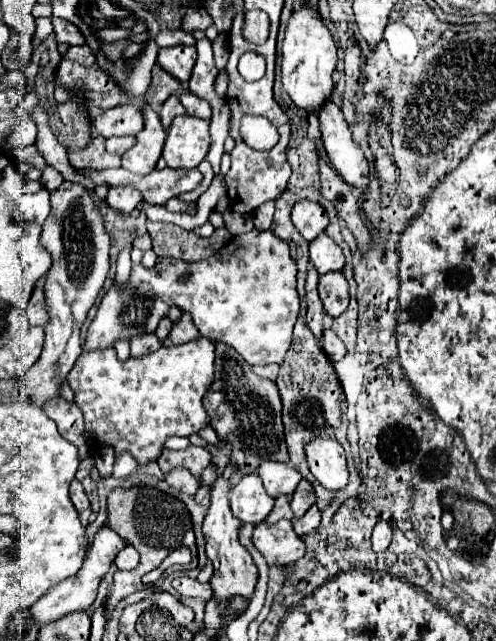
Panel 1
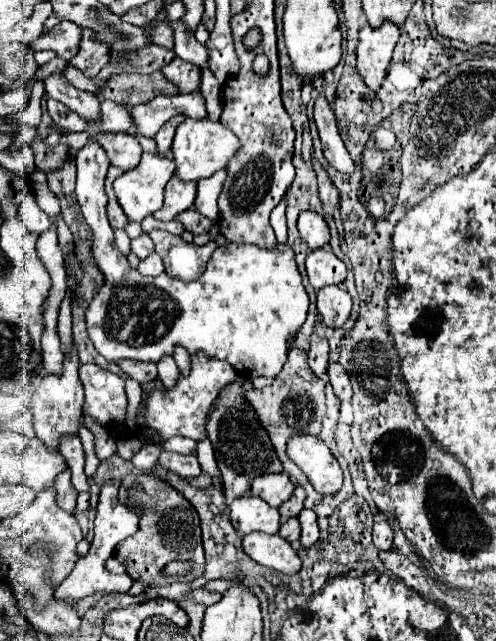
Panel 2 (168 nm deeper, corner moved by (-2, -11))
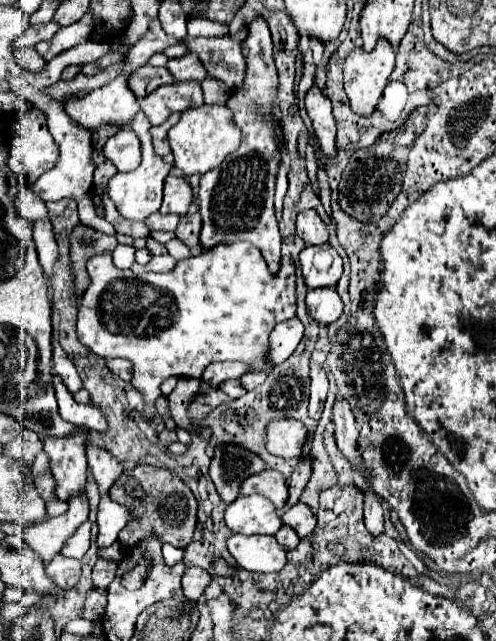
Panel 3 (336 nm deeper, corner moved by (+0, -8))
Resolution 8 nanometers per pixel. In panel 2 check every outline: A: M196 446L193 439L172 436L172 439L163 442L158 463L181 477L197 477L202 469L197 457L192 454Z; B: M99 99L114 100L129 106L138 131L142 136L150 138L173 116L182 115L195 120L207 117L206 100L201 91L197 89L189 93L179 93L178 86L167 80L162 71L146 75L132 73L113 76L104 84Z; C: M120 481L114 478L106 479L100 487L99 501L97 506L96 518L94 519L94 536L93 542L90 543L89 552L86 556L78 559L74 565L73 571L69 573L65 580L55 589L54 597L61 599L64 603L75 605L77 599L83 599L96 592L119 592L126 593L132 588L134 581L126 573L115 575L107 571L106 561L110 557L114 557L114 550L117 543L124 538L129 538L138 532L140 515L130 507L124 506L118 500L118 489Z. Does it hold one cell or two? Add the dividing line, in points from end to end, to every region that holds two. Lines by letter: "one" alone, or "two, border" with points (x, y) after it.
A: two, border (162, 449), (177, 452), (191, 453)
B: two, border (178, 93), (170, 95), (159, 94), (130, 107)
C: one

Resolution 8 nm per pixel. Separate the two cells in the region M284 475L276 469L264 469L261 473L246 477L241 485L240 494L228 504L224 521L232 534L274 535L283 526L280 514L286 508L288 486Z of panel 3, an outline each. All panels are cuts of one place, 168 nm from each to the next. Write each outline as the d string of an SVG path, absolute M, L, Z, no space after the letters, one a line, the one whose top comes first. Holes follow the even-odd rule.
M264 469L261 473L246 477L241 485L242 495L263 495L275 505L276 509L283 511L288 498L288 486L284 475L276 469Z
M239 494L228 504L224 521L232 534L274 535L283 526L281 511L263 495Z

